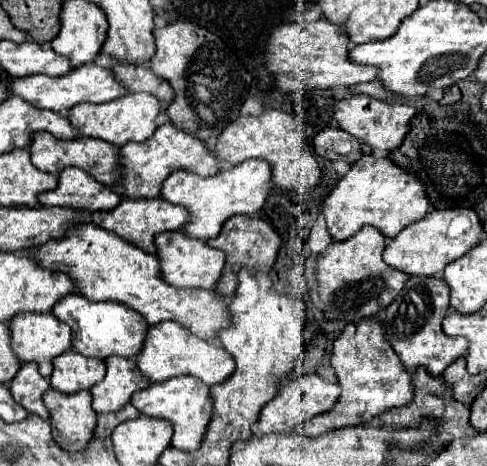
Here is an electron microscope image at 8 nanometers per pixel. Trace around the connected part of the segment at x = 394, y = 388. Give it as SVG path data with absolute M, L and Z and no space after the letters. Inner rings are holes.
M373 319L357 321L345 327L345 331L339 335L339 339L333 343L331 351L331 367L335 369L335 375L339 379L341 397L329 413L317 415L303 425L299 425L293 433L301 439L313 439L319 437L331 429L345 429L345 427L359 427L365 423L371 423L377 415L405 407L413 401L413 389L411 389L411 377L413 373L407 371L399 357L385 345L381 323L375 323Z

